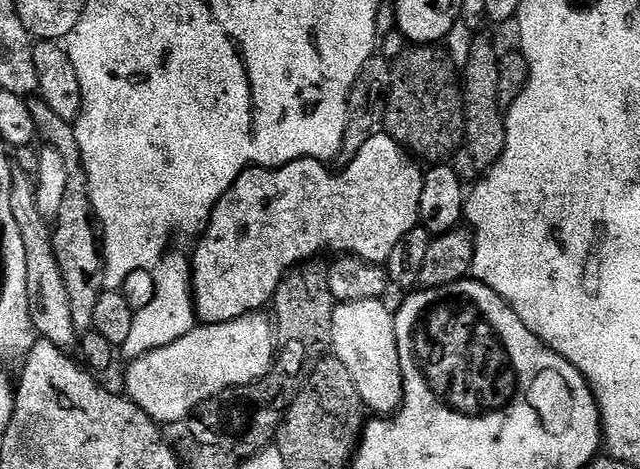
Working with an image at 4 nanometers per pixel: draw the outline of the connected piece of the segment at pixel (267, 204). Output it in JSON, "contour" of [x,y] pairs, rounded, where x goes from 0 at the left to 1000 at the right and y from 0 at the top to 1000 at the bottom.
{"contour":[[[600,279],[586,281],[572,299],[569,313],[563,313],[563,322],[536,358],[541,360],[536,369],[516,369],[514,356],[506,350],[502,341],[477,335],[467,343],[461,341],[448,352],[441,352],[436,360],[411,360],[408,356],[383,360],[363,390],[363,399],[356,399],[353,414],[334,435],[334,448],[328,452],[328,469],[320,482],[319,495],[308,507],[311,514],[309,525],[303,531],[303,548],[300,539],[303,663],[308,682],[314,691],[342,693],[344,689],[356,689],[377,676],[386,676],[391,667],[414,661],[427,644],[428,623],[436,603],[441,601],[441,593],[455,574],[495,550],[491,546],[508,522],[517,531],[517,542],[552,544],[561,548],[564,557],[577,557],[581,565],[597,565],[606,552],[606,544],[613,544],[614,531],[619,529],[619,518],[625,518],[625,510],[631,510],[631,501],[655,478],[653,443],[656,441],[656,399],[659,397],[661,362],[656,358],[655,345]]]}

